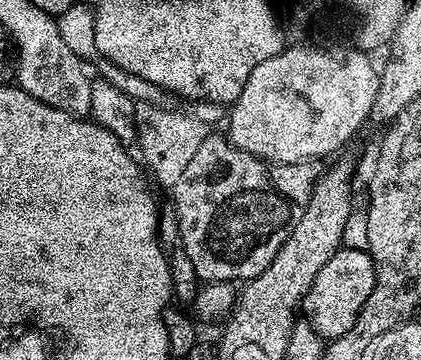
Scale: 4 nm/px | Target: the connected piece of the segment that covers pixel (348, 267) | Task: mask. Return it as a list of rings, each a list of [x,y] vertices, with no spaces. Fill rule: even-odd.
[[[341,247],[333,255],[333,259],[329,259],[329,263],[325,263],[321,271],[317,271],[317,279],[313,279],[303,298],[302,316],[308,325],[319,332],[320,337],[340,337],[345,335],[345,331],[349,331],[349,327],[353,327],[361,307],[365,307],[365,299],[369,299],[374,289],[375,262],[372,261],[370,252],[367,249]]]

